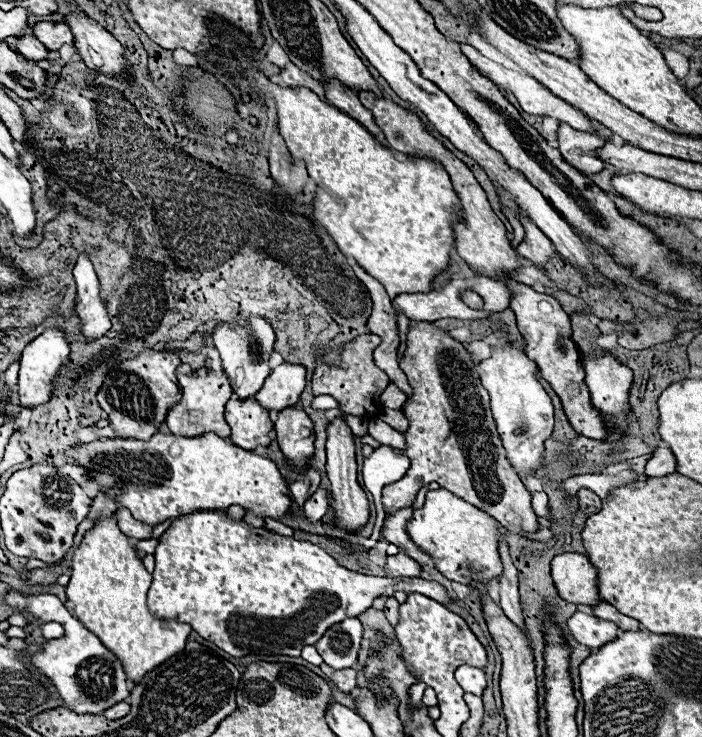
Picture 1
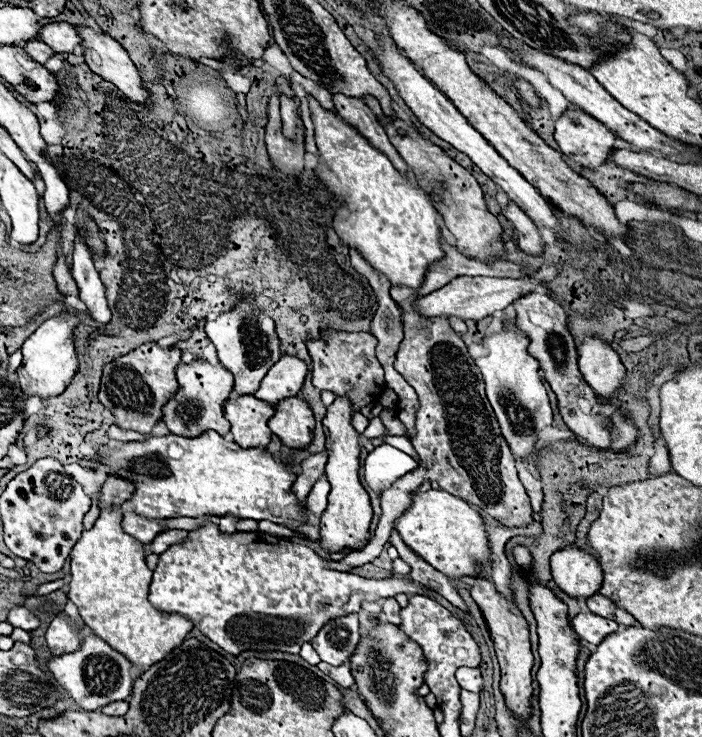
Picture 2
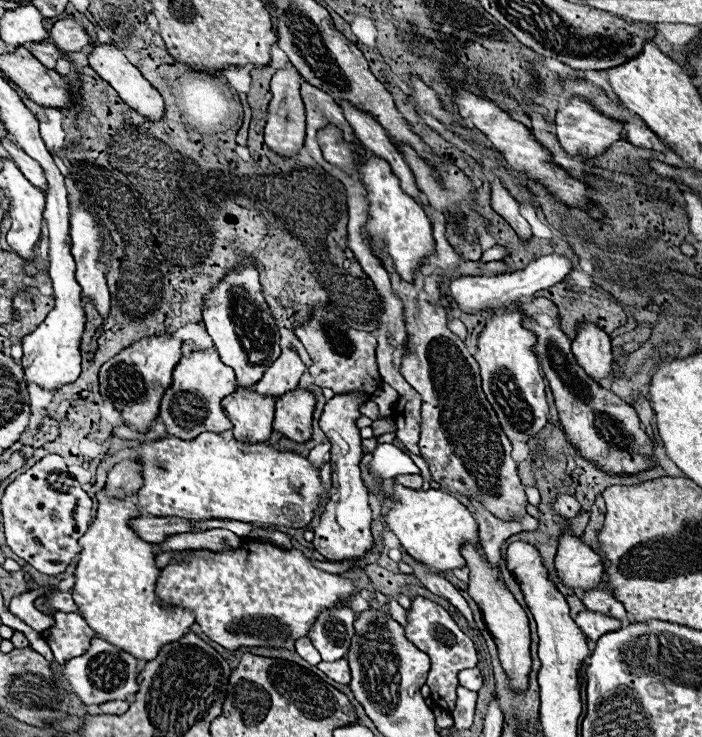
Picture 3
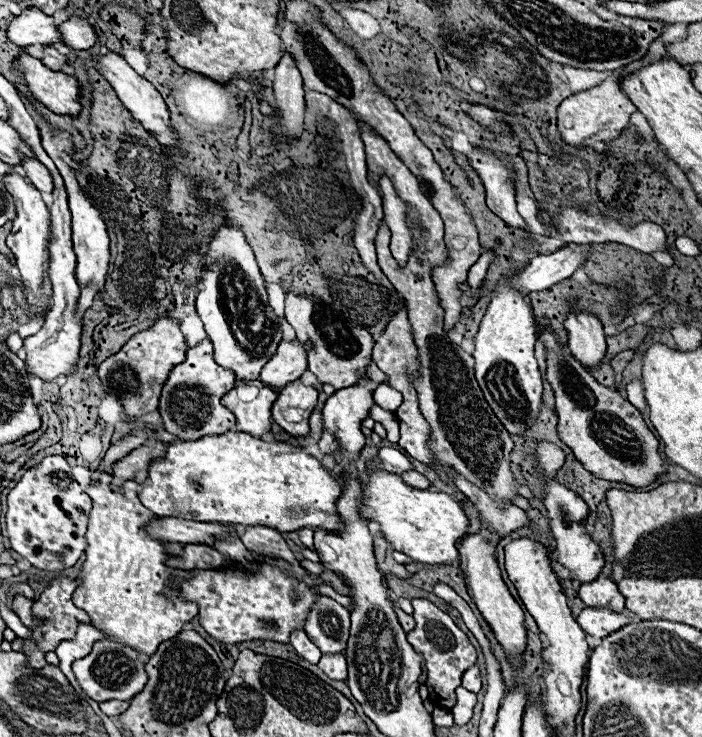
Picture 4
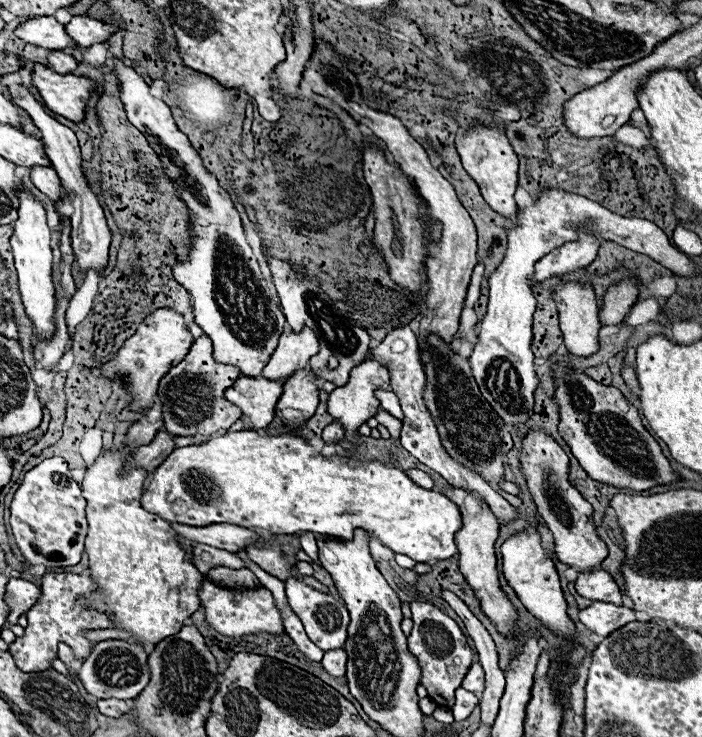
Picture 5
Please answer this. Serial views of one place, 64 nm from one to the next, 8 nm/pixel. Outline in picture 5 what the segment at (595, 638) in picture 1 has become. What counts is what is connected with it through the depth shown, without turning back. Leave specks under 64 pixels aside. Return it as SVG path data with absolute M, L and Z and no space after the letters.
M594 602L580 612L580 622L594 634L608 636L610 632L622 628L622 624L634 622L634 610L626 606L614 606L606 602Z

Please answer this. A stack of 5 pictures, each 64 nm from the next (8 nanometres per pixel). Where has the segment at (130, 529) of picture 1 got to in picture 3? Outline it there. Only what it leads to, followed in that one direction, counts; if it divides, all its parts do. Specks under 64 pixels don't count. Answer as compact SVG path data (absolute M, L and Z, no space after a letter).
M138 516L128 522L130 528L150 544L162 542L166 536L176 532L190 532L188 520L182 518L158 518L158 516Z

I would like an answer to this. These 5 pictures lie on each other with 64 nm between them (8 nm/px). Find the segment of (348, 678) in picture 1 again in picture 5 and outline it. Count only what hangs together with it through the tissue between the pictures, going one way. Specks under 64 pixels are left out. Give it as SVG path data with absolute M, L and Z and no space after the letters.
M330 650L324 654L322 662L324 670L330 674L330 676L344 676L346 674L346 652L344 650Z

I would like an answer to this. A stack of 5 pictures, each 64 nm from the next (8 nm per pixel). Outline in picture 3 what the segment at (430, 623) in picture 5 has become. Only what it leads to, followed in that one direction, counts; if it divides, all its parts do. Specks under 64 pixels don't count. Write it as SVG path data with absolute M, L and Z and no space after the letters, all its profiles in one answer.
M416 596L412 600L410 610L406 610L406 638L412 644L418 644L418 648L422 648L422 652L426 652L432 660L430 672L428 672L428 686L432 690L432 698L436 702L436 706L452 712L456 708L456 688L458 688L458 672L462 668L474 668L478 664L478 656L476 656L476 646L474 642L458 628L458 624L454 622L454 618L436 602Z

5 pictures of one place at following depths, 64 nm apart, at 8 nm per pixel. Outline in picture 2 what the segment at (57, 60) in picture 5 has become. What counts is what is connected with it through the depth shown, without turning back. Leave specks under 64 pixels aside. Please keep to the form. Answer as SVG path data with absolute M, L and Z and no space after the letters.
M38 38L28 40L26 46L24 46L24 50L26 50L26 54L28 54L32 60L38 60L40 64L46 64L46 60L54 54L52 48L46 46L46 44L42 44L42 40L38 40Z

